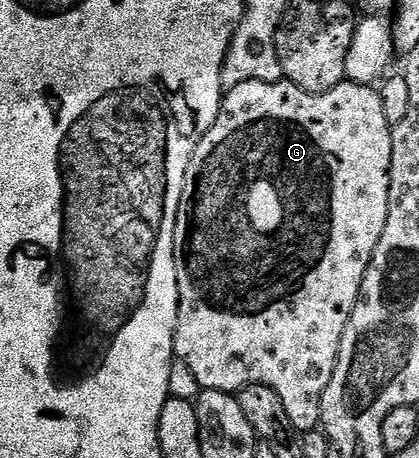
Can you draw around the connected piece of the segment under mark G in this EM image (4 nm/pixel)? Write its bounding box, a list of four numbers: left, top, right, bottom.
[174,80,392,431]

